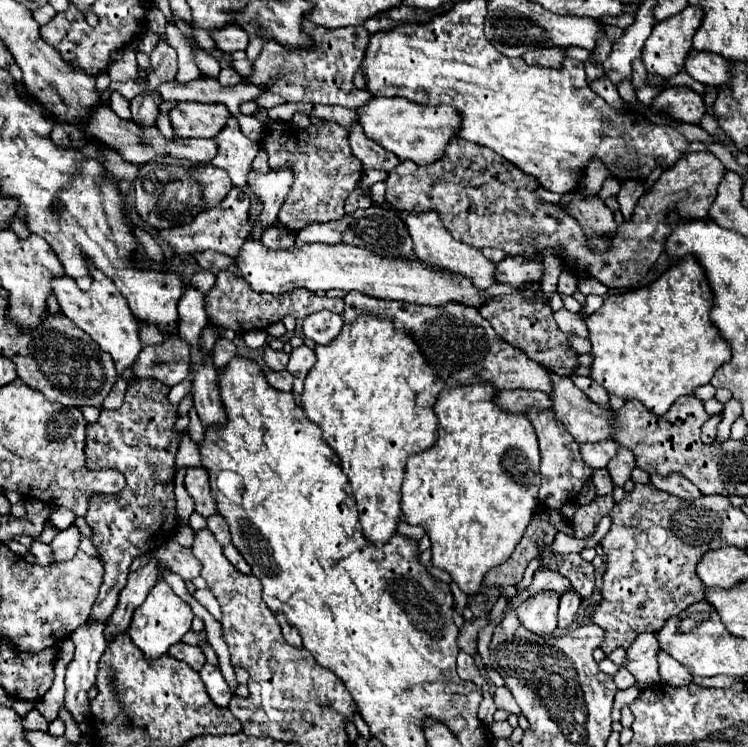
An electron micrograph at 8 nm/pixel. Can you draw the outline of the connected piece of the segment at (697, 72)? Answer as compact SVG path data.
M692 50L686 58L686 72L706 86L722 88L730 84L730 62L716 56Z

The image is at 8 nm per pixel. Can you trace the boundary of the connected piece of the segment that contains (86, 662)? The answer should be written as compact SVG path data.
M80 626L70 636L76 644L74 660L66 670L66 700L64 706L72 718L80 724L90 718L90 698L88 690L96 686L98 662L106 650L104 626Z

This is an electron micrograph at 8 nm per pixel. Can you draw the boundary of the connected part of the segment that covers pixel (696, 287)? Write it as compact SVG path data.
M686 256L674 262L662 274L662 278L650 284L650 288L642 286L628 294L608 296L602 308L590 318L586 318L594 356L590 378L600 382L610 394L616 394L624 400L640 400L648 410L652 410L658 416L666 414L680 396L692 394L694 388L708 384L714 372L720 366L728 364L728 360L732 358L730 344L710 320L712 300L714 294L710 290L706 272L694 256Z

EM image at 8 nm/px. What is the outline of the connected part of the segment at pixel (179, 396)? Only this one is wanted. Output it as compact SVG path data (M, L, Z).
M188 374L180 384L171 388L168 394L168 400L172 405L178 406L181 400L190 392L192 384L191 380L193 380L193 376Z

